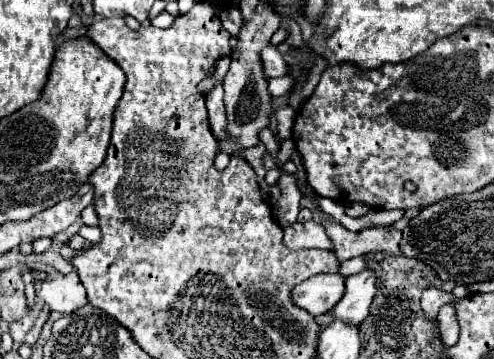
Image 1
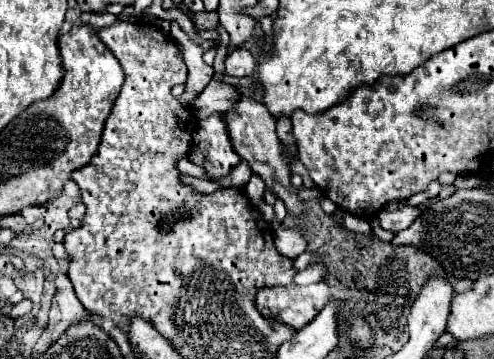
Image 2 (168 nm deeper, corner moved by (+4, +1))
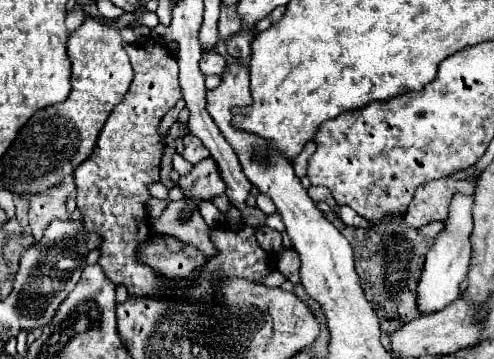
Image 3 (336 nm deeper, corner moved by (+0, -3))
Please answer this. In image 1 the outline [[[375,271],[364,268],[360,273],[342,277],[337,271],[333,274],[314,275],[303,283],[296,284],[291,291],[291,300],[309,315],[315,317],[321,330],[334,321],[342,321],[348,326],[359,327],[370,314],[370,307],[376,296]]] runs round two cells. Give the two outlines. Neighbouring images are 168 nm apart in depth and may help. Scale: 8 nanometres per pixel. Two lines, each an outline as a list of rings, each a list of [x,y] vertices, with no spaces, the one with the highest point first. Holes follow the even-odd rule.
[[[364,268],[360,273],[345,277],[344,295],[331,311],[317,316],[315,321],[321,330],[334,321],[359,327],[370,314],[370,307],[376,296],[375,271]]]
[[[337,271],[333,274],[318,274],[296,284],[291,291],[291,300],[316,318],[331,311],[340,302],[344,290],[345,277]]]

